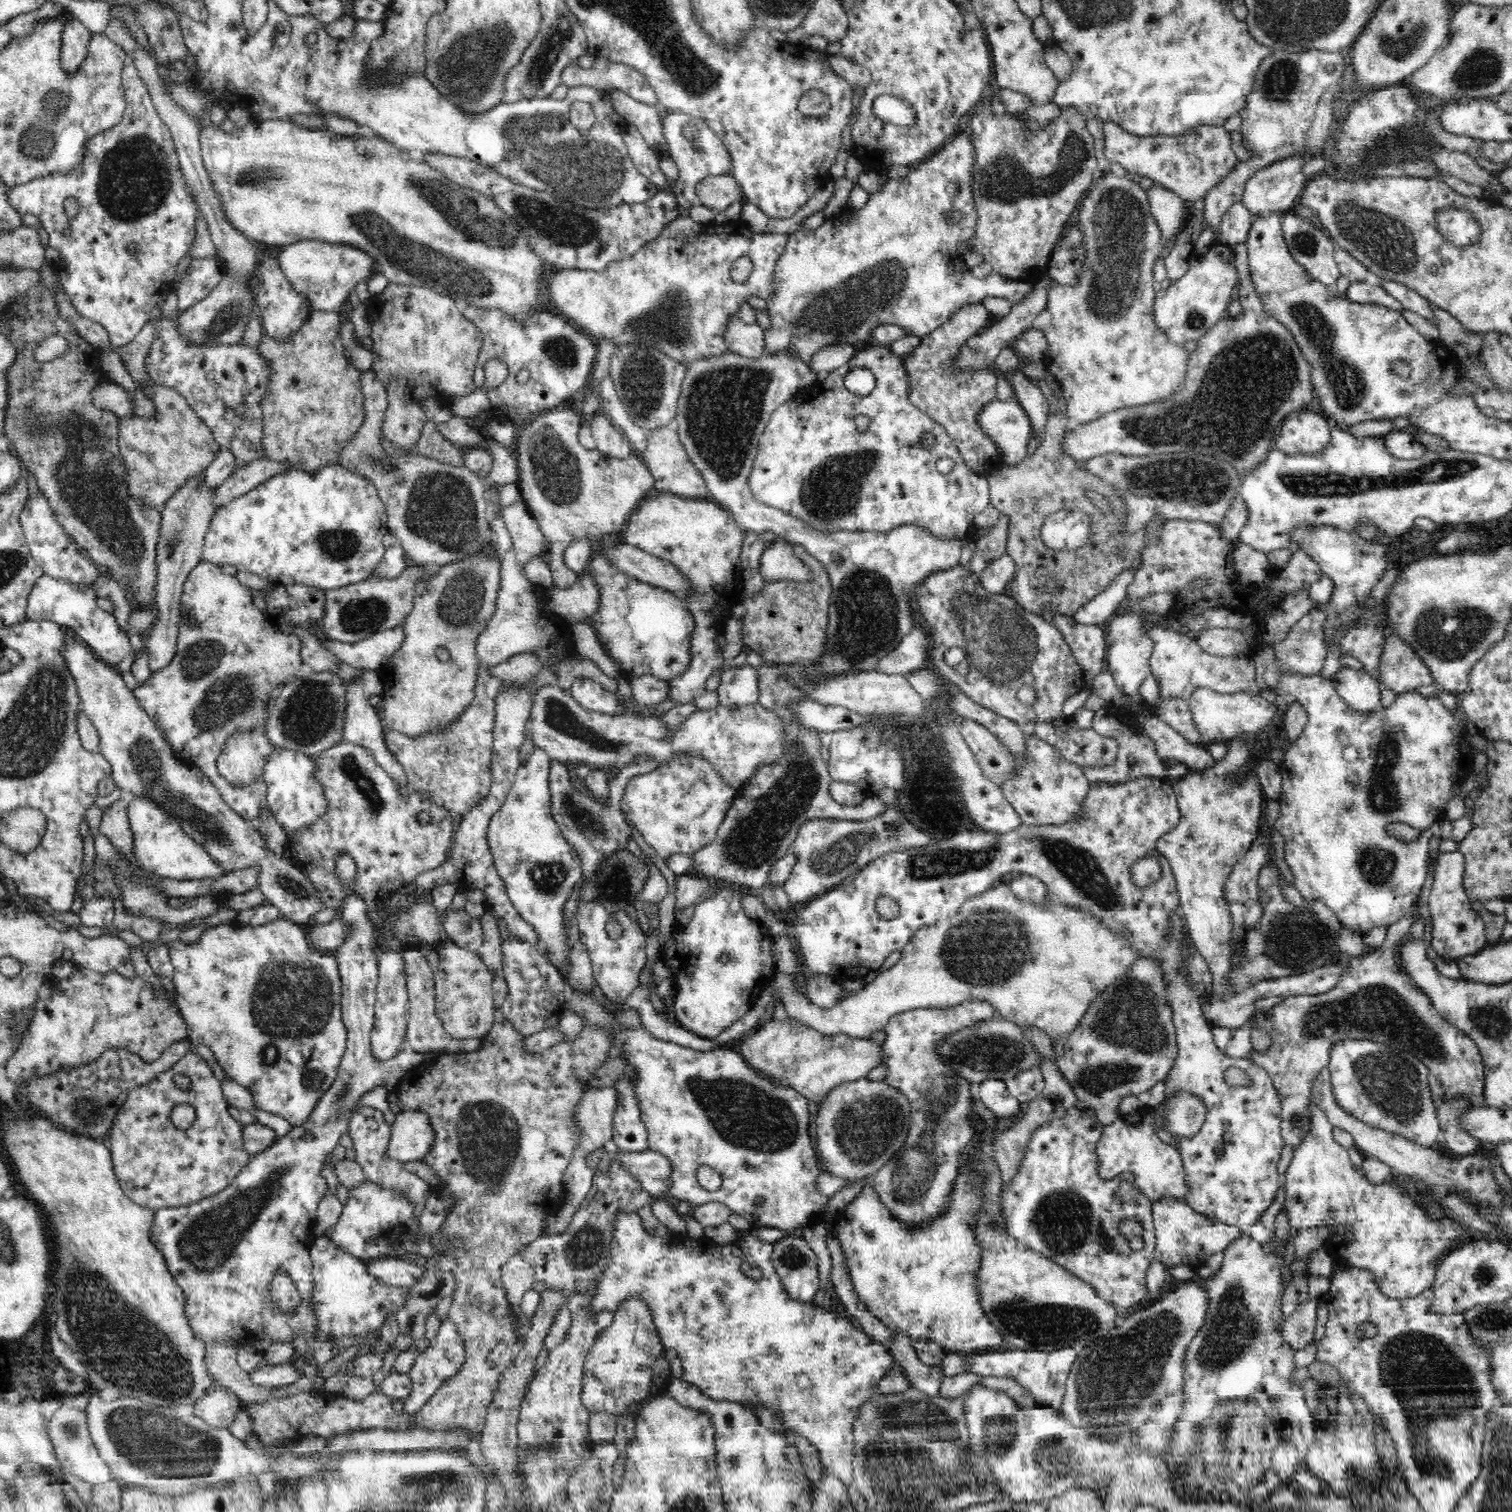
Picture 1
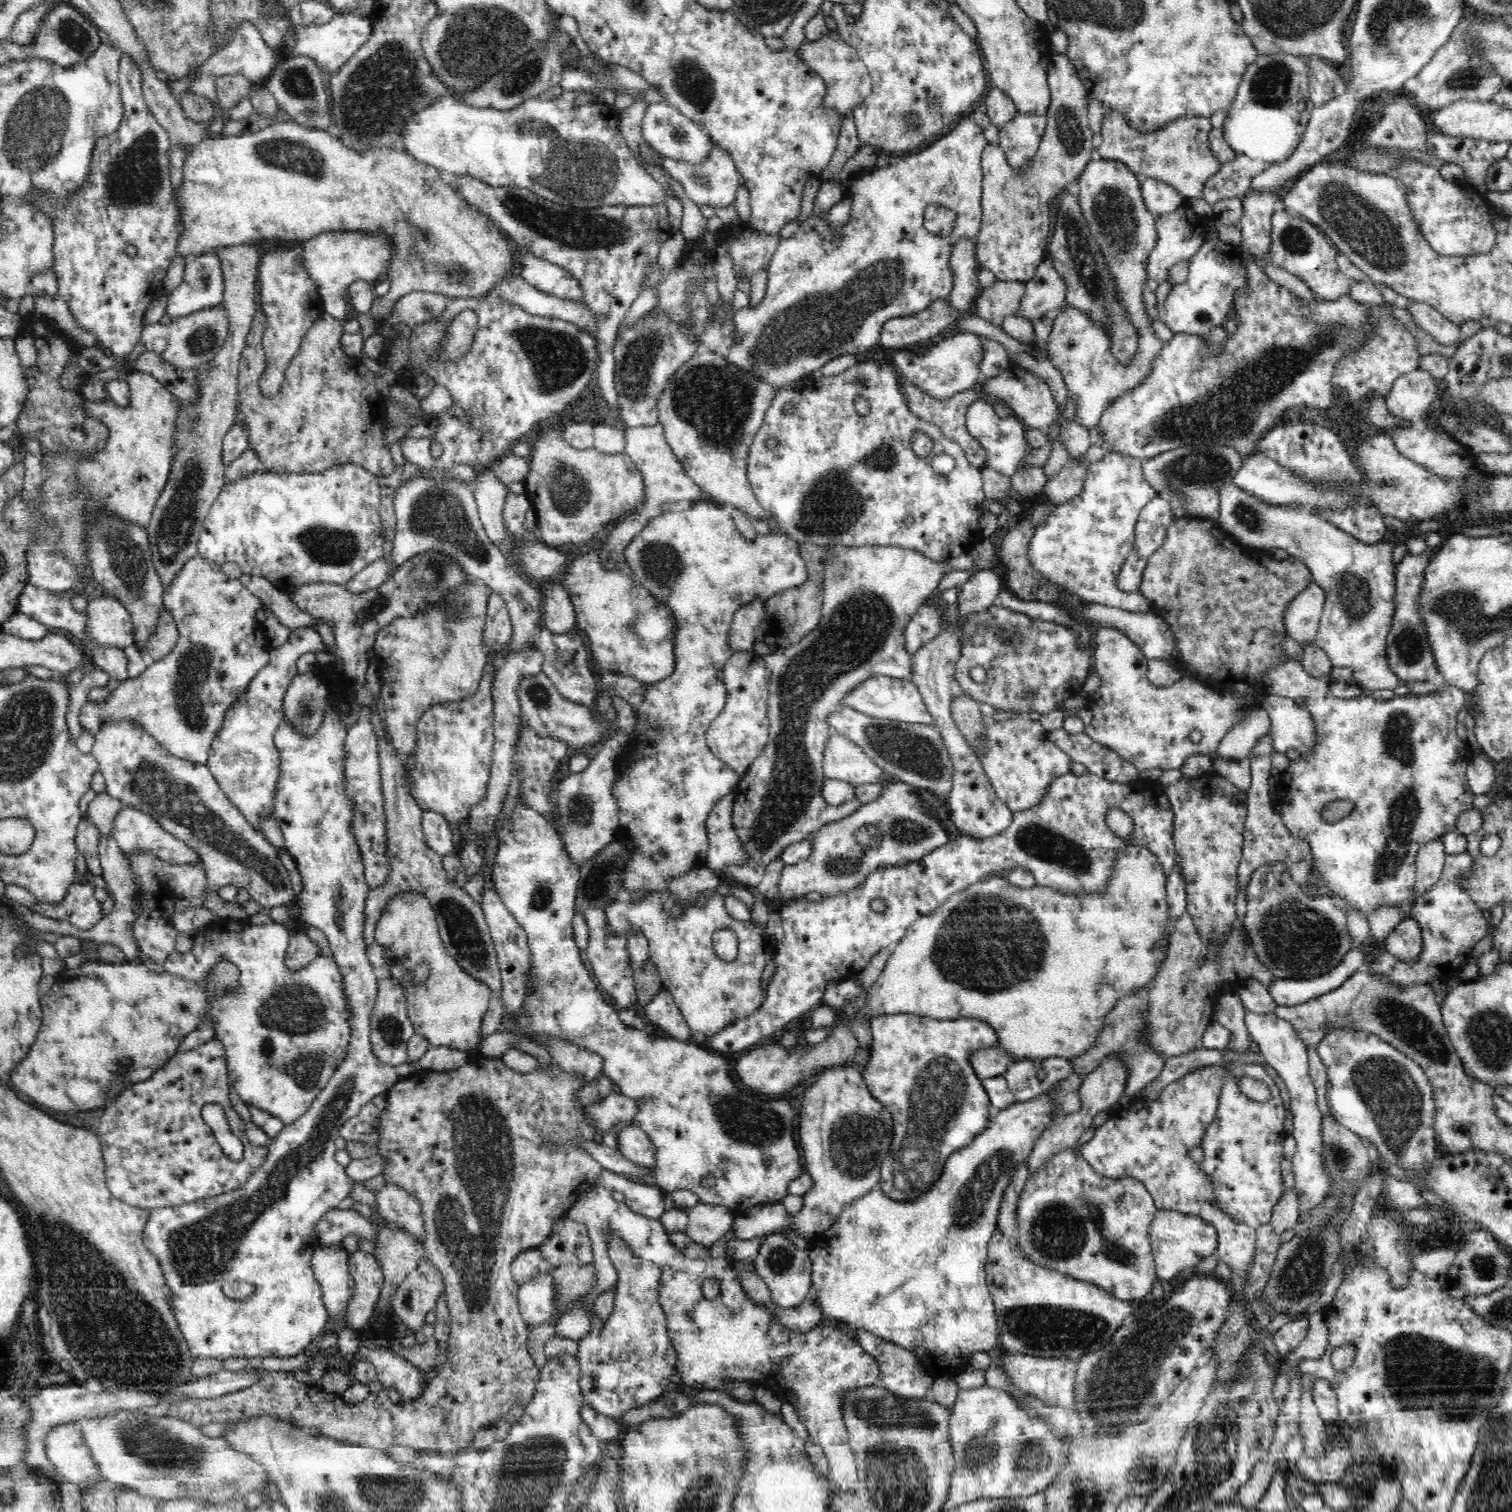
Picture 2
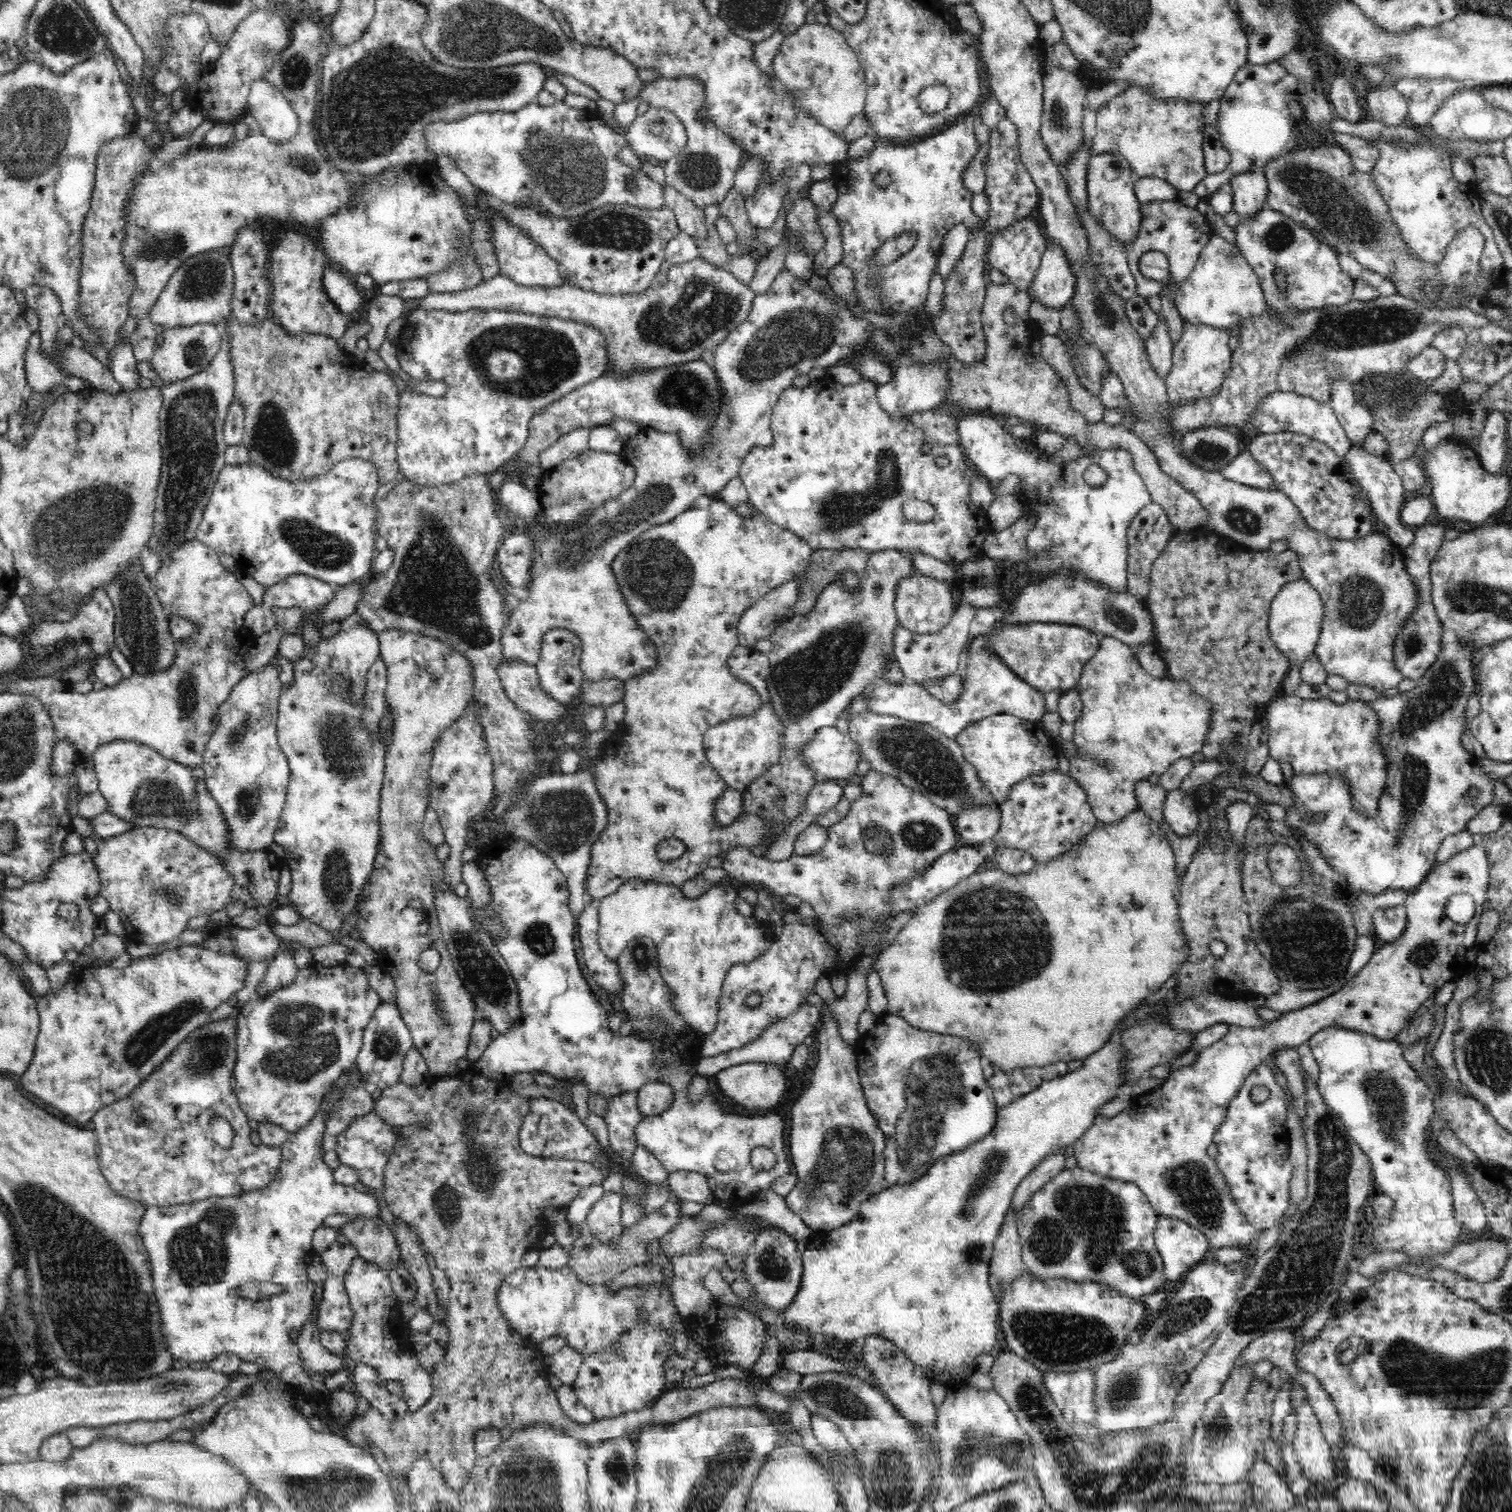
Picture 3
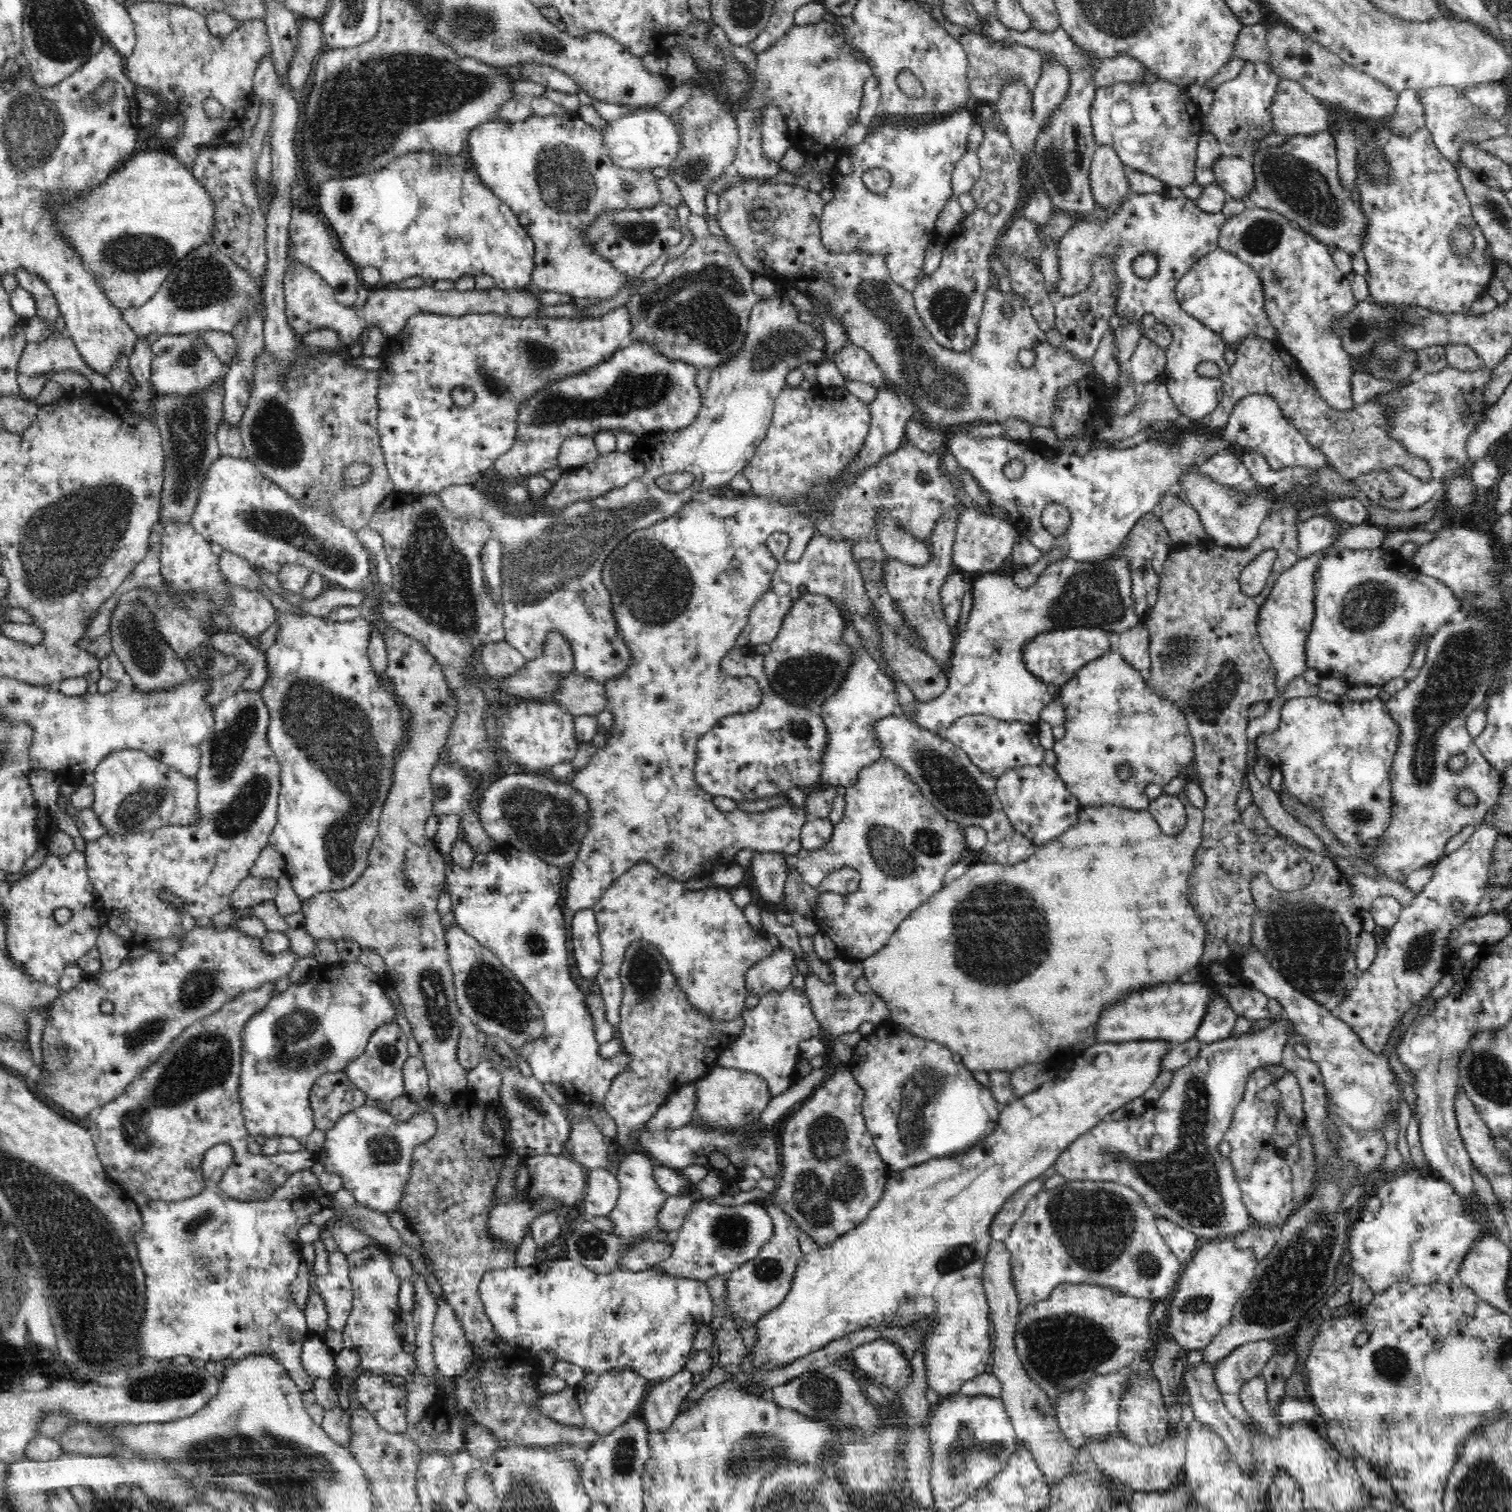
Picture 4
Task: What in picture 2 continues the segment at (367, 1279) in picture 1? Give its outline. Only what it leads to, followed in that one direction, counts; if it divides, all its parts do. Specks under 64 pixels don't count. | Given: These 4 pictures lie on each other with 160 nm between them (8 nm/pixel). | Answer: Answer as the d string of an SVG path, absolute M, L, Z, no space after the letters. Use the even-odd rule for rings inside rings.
M341 1243L319 1245L311 1258L311 1267L322 1291L328 1316L345 1328L345 1308L355 1283L349 1275L349 1255Z

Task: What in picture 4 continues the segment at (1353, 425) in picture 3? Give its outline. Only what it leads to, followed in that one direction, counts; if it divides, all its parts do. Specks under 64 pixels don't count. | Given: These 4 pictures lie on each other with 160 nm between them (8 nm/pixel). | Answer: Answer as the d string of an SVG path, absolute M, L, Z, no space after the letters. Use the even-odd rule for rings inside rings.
M1258 207L1246 208L1240 214L1231 216L1227 220L1222 219L1218 247L1236 256L1256 271L1264 287L1266 313L1278 331L1278 340L1297 360L1303 372L1313 378L1312 381L1321 394L1321 398L1338 410L1350 410L1357 407L1352 400L1352 382L1350 381L1356 369L1350 366L1351 357L1342 347L1342 339L1338 338L1338 333L1332 329L1334 320L1338 320L1340 314L1348 314L1356 306L1357 300L1353 295L1347 275L1338 270L1332 259L1332 249L1292 224L1291 220L1278 212Z

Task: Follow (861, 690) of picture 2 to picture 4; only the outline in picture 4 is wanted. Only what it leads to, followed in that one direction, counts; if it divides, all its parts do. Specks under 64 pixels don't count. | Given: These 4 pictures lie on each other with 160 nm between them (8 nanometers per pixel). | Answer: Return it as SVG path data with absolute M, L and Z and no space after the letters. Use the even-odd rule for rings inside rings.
M1128 536L1122 541L1119 551L1111 557L1094 562L1078 562L1070 557L1052 562L1040 573L1036 582L1029 588L1016 586L1010 576L985 574L974 580L972 584L972 610L968 624L960 632L958 644L953 648L950 665L946 670L949 683L944 694L930 702L916 702L915 722L936 734L944 734L950 725L962 715L985 714L998 720L1023 723L1035 723L1039 712L1056 695L1048 693L1047 684L1035 678L1024 663L1022 652L1039 635L1056 630L1070 628L1100 628L1109 633L1112 647L1116 648L1120 634L1130 630L1136 624L1142 624L1134 609L1132 599L1132 581L1130 567L1126 559L1126 548L1130 544Z

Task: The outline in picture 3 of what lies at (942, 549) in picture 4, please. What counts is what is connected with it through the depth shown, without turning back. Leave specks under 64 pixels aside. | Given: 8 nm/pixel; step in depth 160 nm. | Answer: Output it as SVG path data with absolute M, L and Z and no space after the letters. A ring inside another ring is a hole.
M912 573L910 576L902 577L898 581L895 594L899 624L917 634L932 635L941 632L950 623L957 610L948 582L922 573Z

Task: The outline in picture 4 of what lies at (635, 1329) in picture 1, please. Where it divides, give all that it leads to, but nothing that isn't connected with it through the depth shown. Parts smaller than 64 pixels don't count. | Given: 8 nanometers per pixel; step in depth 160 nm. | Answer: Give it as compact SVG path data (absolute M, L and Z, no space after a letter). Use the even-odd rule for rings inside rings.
M606 1168L587 1170L587 1188L580 1202L585 1216L608 1217L618 1202L620 1185L616 1175ZM616 1368L606 1374L585 1372L582 1382L575 1389L584 1417L583 1426L597 1432L600 1437L610 1434L615 1428L622 1426L630 1415L641 1410L642 1402L651 1384L652 1382L642 1378L633 1368L622 1368L622 1370Z

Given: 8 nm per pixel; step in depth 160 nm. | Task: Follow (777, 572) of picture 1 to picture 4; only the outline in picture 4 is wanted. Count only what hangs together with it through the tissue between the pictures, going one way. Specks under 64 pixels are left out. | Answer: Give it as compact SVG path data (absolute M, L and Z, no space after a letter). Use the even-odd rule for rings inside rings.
M752 493L737 494L734 498L728 498L725 495L712 495L710 500L704 503L692 498L690 502L684 504L678 512L669 516L666 520L655 522L648 528L631 532L608 555L602 569L602 580L610 593L610 597L612 597L612 613L614 613L616 625L622 631L623 640L630 649L632 661L634 662L622 672L622 676L603 682L607 700L605 709L610 710L613 714L612 729L606 745L598 749L597 753L590 758L590 762L586 764L586 768L577 772L572 778L571 785L587 798L589 808L587 810L587 823L589 824L589 829L582 839L582 844L574 862L571 864L570 878L566 882L565 903L568 909L567 916L572 916L575 912L585 908L593 908L596 902L604 896L606 889L622 874L628 872L639 860L652 864L659 872L664 872L676 881L686 882L695 877L710 877L714 868L734 863L736 853L742 848L760 852L782 852L786 855L798 854L802 849L800 846L800 834L803 824L806 824L809 819L804 806L782 805L760 813L748 813L742 810L724 812L713 803L714 796L699 787L694 778L694 767L700 738L706 732L709 732L718 720L729 714L748 712L750 709L756 708L762 700L762 691L754 678L747 676L732 677L722 673L722 658L726 656L726 653L730 652L731 648L735 647L738 636L747 626L752 608L770 588L773 574L778 568L778 560L765 546L768 536L774 534L774 532L787 534L789 536L789 547L785 552L785 559L786 562L796 562L805 553L807 544L814 536L814 528L816 528L814 516L824 518L832 510L834 510L834 507L830 503L814 503L814 501L802 499L786 505L782 501L762 499L762 497Z

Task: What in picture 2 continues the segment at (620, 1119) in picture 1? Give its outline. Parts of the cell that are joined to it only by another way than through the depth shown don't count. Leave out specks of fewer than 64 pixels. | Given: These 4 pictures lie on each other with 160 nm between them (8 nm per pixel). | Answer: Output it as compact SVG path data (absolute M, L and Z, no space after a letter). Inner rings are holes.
M628 1123L627 1128L620 1132L619 1152L642 1170L655 1172L656 1168L656 1148L648 1135Z

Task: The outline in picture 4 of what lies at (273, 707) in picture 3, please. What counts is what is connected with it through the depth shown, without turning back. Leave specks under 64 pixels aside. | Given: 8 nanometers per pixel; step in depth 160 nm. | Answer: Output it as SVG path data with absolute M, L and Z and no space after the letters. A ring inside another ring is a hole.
M241 688L232 696L228 696L226 700L222 700L214 709L214 731L202 742L201 745L201 764L198 772L195 774L195 781L198 789L198 812L199 819L189 825L166 825L156 830L144 830L142 832L130 832L130 834L114 834L101 836L98 840L86 842L85 859L87 862L87 871L90 881L93 882L94 888L103 901L102 914L108 917L109 929L120 935L128 942L138 942L138 944L147 944L152 941L157 941L164 938L171 938L174 934L182 932L184 928L182 923L184 917L174 909L172 903L162 900L158 892L170 892L174 896L178 896L182 900L182 908L187 911L194 919L201 916L211 918L214 914L226 910L230 907L229 898L234 892L234 889L250 875L250 869L256 864L259 854L262 849L269 844L269 836L278 820L278 795L280 792L281 766L274 751L268 745L268 725L269 725L269 710L262 700L262 695L258 693L248 693Z

